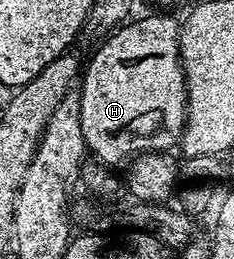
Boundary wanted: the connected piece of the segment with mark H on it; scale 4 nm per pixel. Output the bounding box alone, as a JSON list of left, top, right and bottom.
[80,42,186,165]

